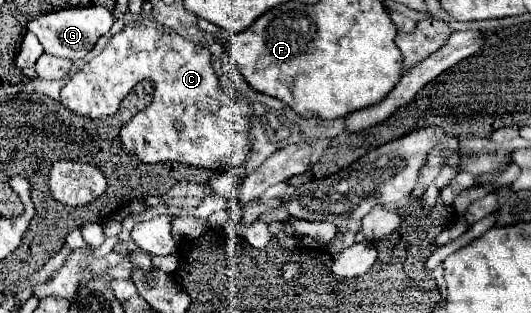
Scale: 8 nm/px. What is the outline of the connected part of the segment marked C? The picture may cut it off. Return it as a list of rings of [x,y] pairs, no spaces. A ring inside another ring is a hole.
[[[141,20],[137,24],[125,26],[119,34],[115,34],[99,56],[95,56],[79,72],[71,76],[71,80],[61,90],[61,104],[89,118],[113,116],[113,112],[121,108],[125,96],[141,80],[151,80],[155,84],[155,90],[153,90],[151,104],[145,110],[137,112],[133,120],[129,120],[119,132],[119,138],[127,152],[133,152],[135,156],[139,156],[139,160],[147,164],[169,160],[169,162],[179,162],[179,164],[189,164],[199,168],[211,168],[211,170],[235,168],[245,162],[249,150],[247,130],[249,130],[249,118],[253,114],[251,106],[235,104],[235,98],[221,90],[217,74],[211,68],[211,56],[207,48],[181,38],[171,28],[161,26],[153,20]],[[175,120],[179,120],[185,126],[185,130],[175,130]]]

